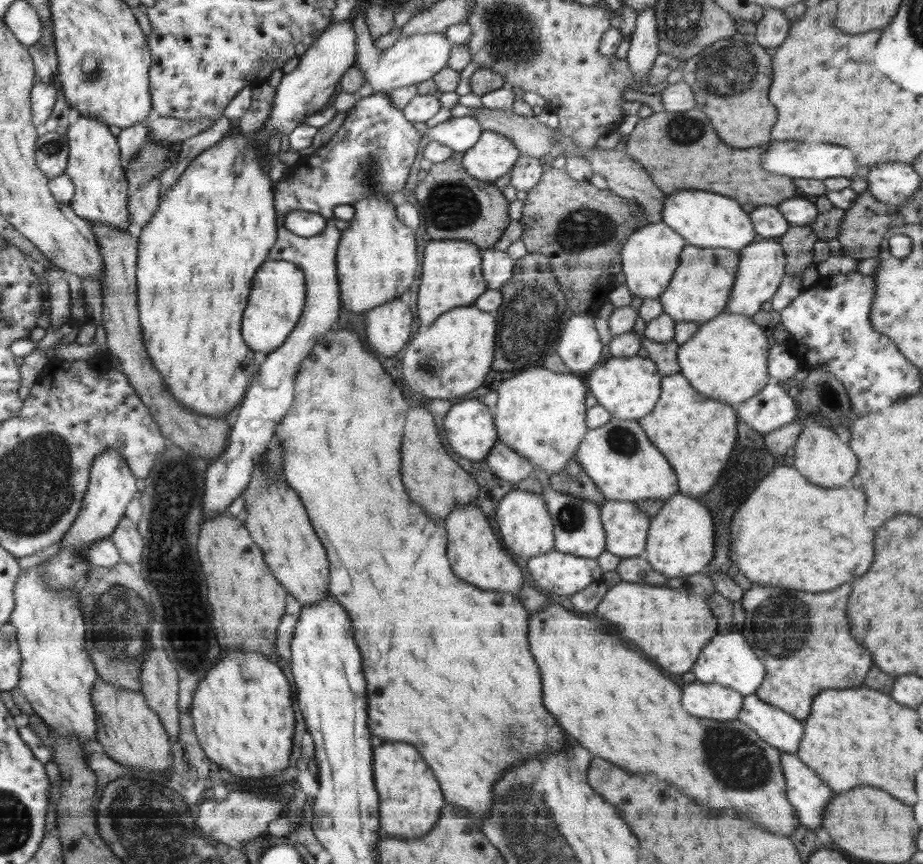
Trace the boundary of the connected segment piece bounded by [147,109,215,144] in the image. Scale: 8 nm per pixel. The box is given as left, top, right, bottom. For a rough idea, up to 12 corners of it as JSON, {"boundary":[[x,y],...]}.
{"boundary":[[149,114],[147,141],[174,144],[200,134],[215,118]]}

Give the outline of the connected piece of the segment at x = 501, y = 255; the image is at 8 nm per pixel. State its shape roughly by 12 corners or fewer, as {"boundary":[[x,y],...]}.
{"boundary":[[484,250],[488,289],[502,289],[515,261],[505,251]]}

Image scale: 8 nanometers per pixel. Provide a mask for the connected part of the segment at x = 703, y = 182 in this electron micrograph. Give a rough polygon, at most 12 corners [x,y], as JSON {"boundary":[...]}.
{"boundary":[[700,110],[653,112],[625,150],[665,195],[712,190],[744,212],[777,207],[794,178],[764,146],[724,144]]}

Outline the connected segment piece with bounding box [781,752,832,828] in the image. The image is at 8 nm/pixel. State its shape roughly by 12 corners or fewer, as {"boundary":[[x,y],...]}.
{"boundary":[[781,753],[786,796],[818,828],[832,790],[796,753]]}

